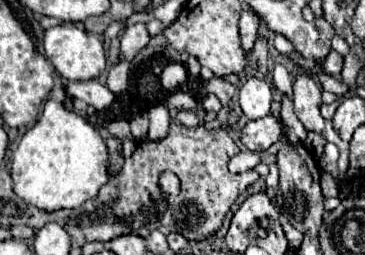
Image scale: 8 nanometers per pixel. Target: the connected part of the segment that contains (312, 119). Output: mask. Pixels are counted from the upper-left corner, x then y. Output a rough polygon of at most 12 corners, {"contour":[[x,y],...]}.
{"contour":[[310,75],[294,81],[294,113],[306,131],[340,149],[340,179],[348,169],[348,143],[320,115],[320,85]]}

